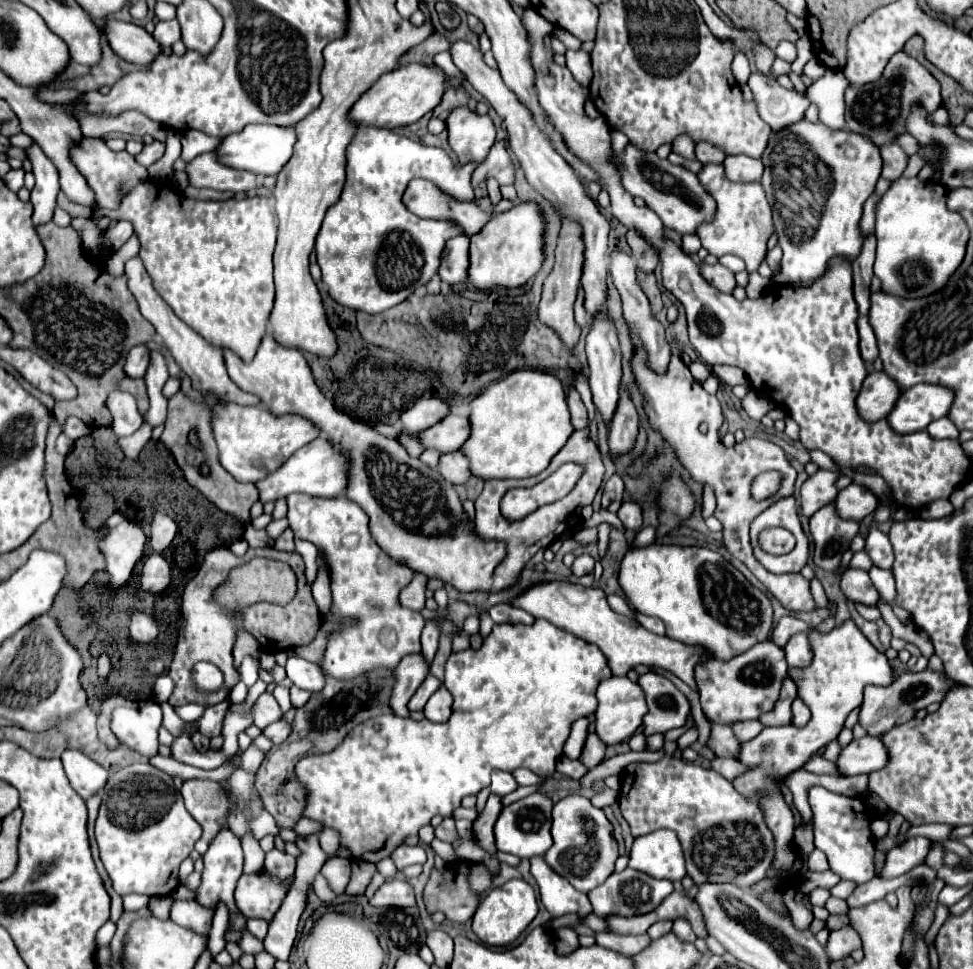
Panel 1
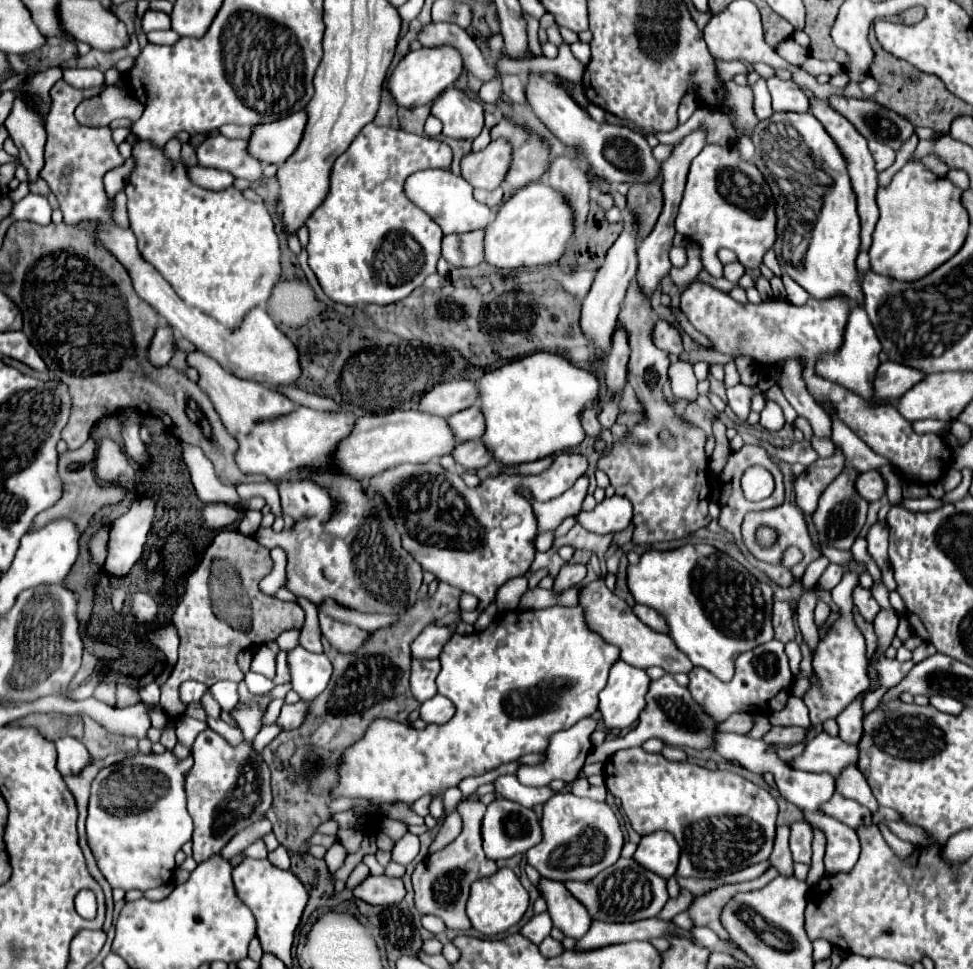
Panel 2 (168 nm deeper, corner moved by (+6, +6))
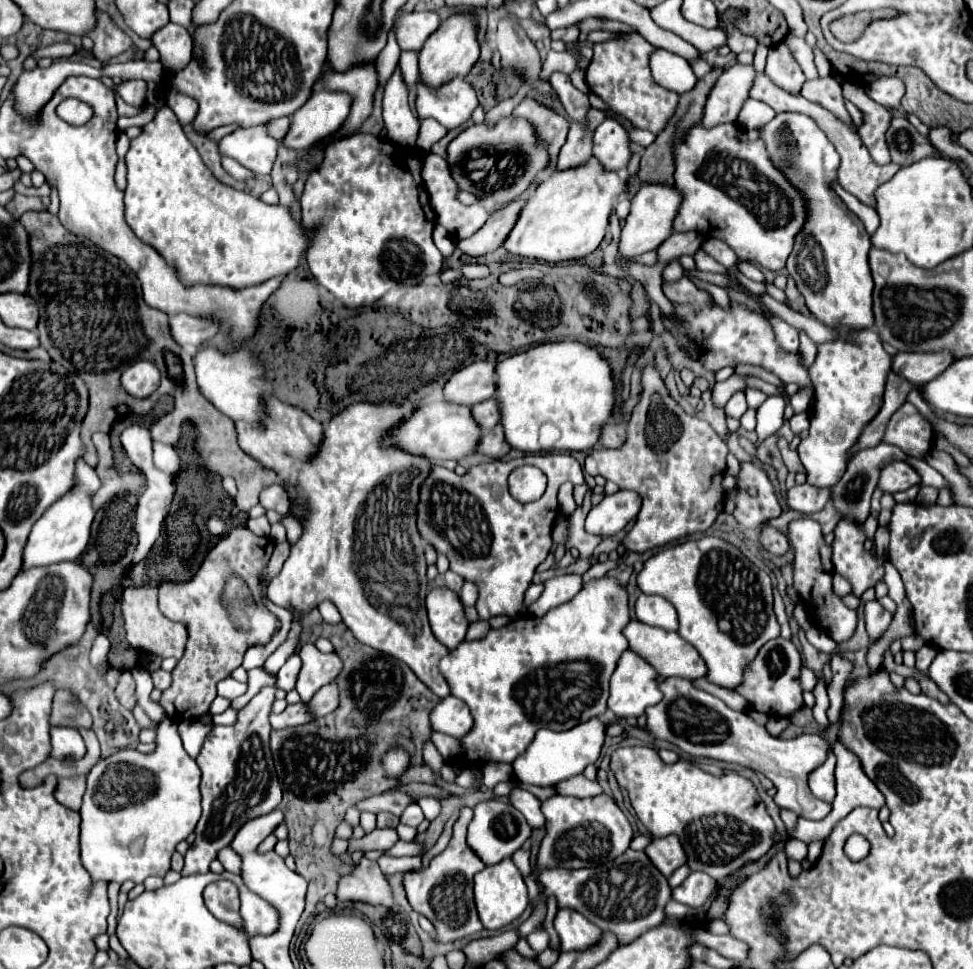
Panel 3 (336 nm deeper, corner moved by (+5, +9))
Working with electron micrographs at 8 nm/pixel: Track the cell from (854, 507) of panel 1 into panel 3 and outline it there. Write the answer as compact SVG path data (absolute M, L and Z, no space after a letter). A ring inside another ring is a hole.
M892 462L886 464L886 468L882 468L882 476L878 480L878 488L882 492L898 492L898 490L906 490L914 484L920 484L920 476L904 462Z

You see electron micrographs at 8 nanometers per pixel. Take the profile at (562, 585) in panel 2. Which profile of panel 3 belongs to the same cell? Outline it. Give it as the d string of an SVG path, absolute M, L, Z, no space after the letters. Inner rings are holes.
M566 574L566 576L554 576L544 582L542 596L530 606L530 612L534 616L544 616L548 610L556 608L558 604L568 602L574 594L582 590L582 578L578 574Z

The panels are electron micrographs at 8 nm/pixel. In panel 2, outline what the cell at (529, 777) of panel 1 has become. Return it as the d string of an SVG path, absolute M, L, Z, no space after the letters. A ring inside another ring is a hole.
M587 717L579 723L575 723L575 727L571 729L565 729L565 731L559 731L555 735L549 737L549 745L545 749L545 759L537 765L523 765L517 769L517 777L523 785L531 785L531 787L547 787L551 781L555 779L561 779L561 781L573 781L579 777L583 765L585 765L585 757L589 755L591 751L591 733L595 731L597 727L597 721Z

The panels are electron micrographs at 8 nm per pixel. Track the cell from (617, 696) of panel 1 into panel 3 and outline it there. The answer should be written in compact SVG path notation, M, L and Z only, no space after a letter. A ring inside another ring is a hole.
M626 650L610 678L608 708L616 718L638 718L648 706L662 700L656 670L632 650Z

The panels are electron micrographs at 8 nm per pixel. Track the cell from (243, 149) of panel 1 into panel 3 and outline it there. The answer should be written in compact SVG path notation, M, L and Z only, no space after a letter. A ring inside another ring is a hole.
M316 90L310 100L292 114L290 128L282 144L290 150L304 150L326 138L346 120L350 112L350 96L344 92Z

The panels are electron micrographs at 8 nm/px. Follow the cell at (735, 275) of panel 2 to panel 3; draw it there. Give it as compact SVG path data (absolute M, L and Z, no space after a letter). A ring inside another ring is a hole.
M738 262L736 268L738 268L746 278L750 278L750 280L756 280L756 282L762 282L762 280L764 280L762 272L760 272L754 264L750 264L750 262Z

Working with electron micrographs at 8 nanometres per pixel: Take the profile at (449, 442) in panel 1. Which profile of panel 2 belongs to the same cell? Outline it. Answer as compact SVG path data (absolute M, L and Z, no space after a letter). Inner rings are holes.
M473 405L465 411L451 415L449 425L453 427L453 433L457 435L457 441L479 439L485 433L485 417L483 417L479 405Z

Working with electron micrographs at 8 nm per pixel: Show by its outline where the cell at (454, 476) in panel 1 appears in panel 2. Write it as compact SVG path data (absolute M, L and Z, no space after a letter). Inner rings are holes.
M473 439L473 441L465 441L465 443L459 443L453 451L453 457L459 465L463 465L465 469L479 469L479 467L485 467L493 455L491 451L485 447L483 439Z

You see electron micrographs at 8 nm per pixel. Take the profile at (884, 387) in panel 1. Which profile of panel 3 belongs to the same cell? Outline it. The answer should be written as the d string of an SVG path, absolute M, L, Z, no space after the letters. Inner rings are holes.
M898 352L892 358L892 372L898 372L914 386L926 384L954 362L950 352Z

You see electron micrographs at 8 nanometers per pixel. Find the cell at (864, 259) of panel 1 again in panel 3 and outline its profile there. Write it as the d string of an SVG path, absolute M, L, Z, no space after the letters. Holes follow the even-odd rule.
M816 78L816 80L806 80L800 92L806 100L820 104L822 108L826 108L828 112L834 112L834 116L838 116L838 120L842 120L844 124L852 126L852 118L844 106L844 96L842 96L842 86L832 78Z

